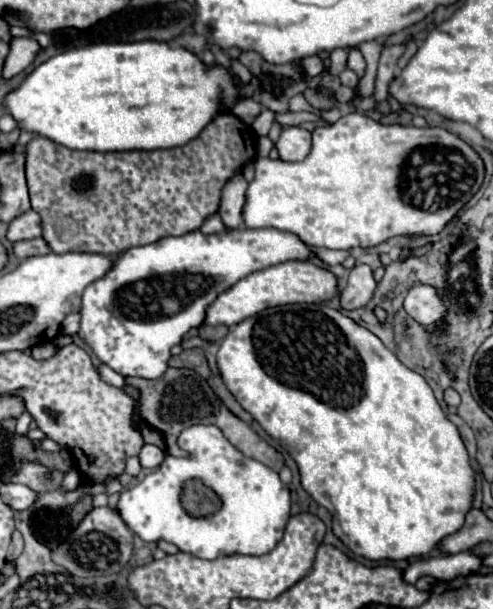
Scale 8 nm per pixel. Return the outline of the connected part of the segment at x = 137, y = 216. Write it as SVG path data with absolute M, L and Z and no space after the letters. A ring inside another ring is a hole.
M226 112L216 116L194 140L170 150L80 152L34 136L24 152L30 206L42 218L42 238L50 250L56 254L88 252L118 256L136 244L150 244L164 236L182 236L198 230L202 222L218 210L224 184L256 156L256 132Z

